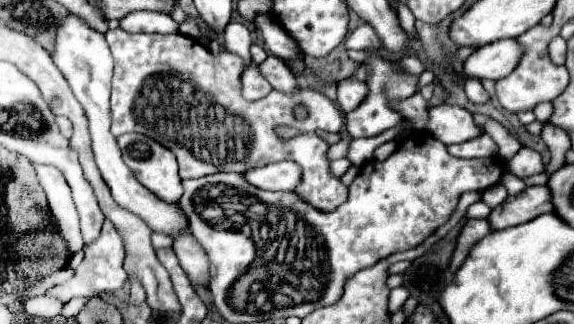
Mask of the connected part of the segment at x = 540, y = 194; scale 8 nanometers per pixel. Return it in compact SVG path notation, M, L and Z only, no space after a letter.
M528 186L524 192L516 196L508 196L508 200L492 210L488 222L494 230L504 230L510 226L518 226L530 222L532 218L554 212L552 194L548 186Z

